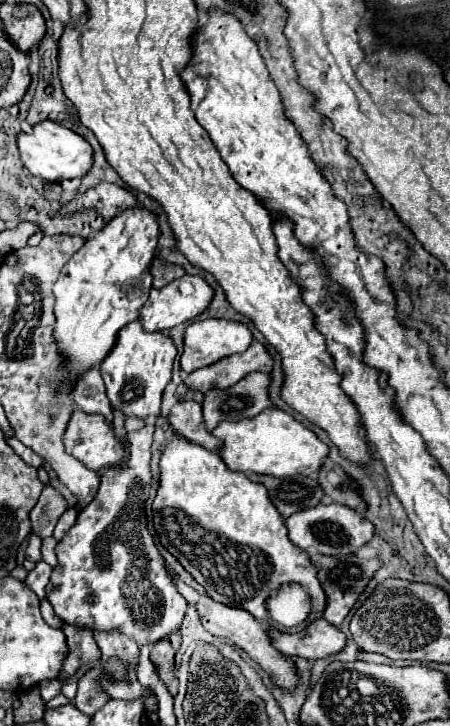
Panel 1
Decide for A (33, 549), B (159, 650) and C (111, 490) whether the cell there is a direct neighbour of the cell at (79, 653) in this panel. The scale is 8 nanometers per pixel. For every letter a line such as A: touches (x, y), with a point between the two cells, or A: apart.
A: apart
B: apart
C: touches (77, 625)

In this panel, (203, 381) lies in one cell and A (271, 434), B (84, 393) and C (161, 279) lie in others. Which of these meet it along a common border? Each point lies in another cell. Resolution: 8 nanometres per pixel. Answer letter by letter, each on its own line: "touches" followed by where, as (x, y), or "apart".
A: apart
B: apart
C: apart

